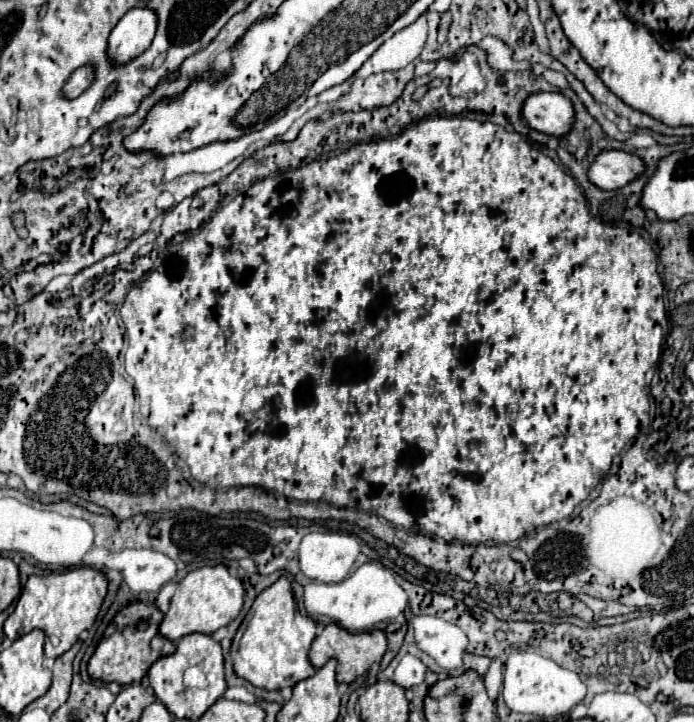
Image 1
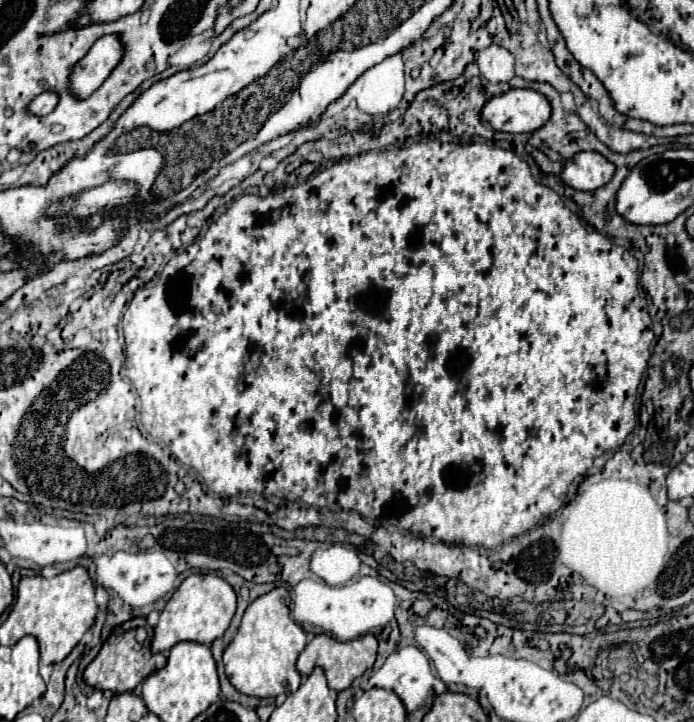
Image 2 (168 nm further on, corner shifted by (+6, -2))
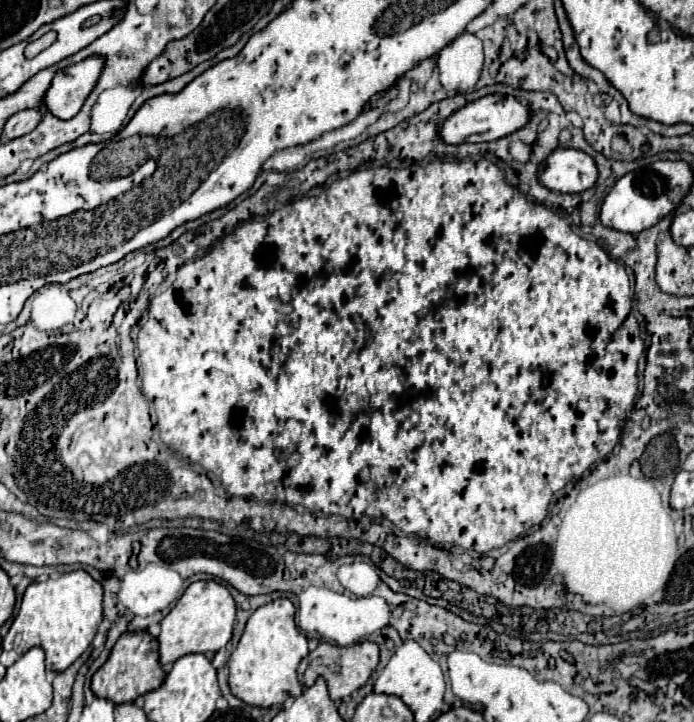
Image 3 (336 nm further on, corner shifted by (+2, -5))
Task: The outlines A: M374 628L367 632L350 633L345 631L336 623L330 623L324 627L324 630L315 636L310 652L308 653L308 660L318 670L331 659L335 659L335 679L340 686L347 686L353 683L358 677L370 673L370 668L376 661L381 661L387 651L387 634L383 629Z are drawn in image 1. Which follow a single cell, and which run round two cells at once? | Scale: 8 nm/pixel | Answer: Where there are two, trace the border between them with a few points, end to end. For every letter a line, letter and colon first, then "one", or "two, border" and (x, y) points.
A: one

